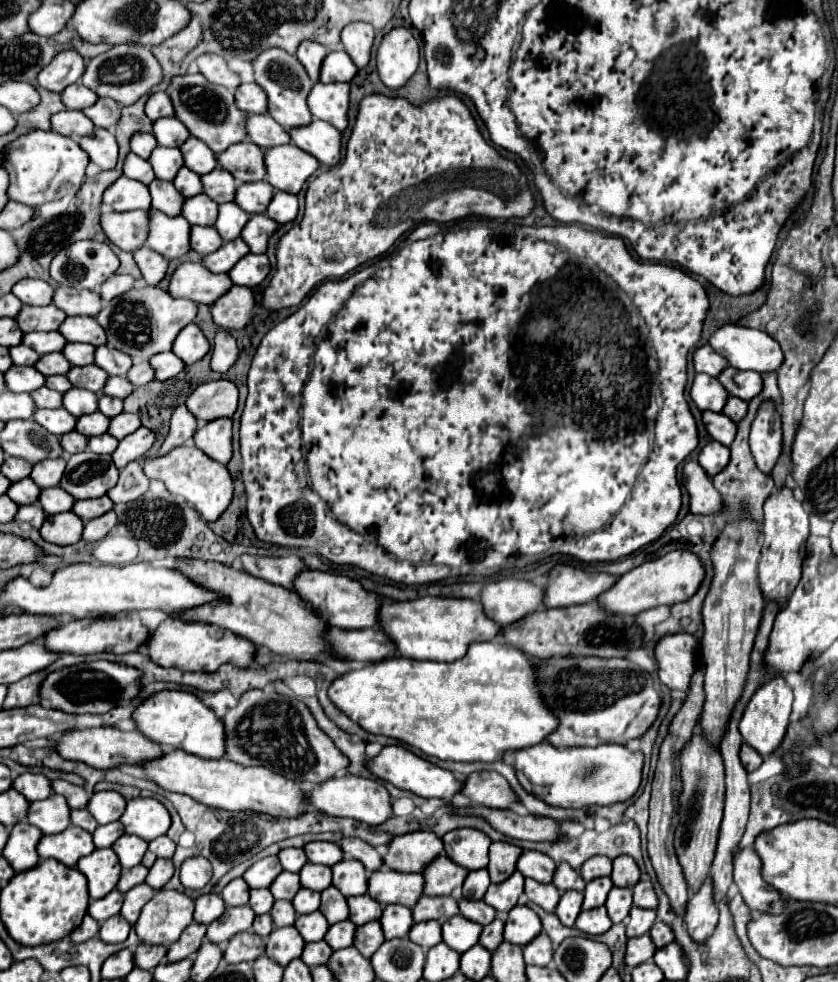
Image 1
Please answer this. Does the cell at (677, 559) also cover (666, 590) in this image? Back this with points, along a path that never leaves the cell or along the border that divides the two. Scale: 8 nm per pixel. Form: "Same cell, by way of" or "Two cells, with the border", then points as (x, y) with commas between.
Same cell, by way of (674, 575)

